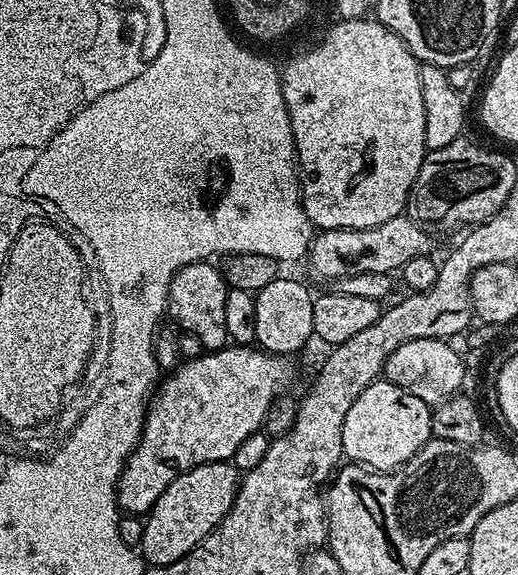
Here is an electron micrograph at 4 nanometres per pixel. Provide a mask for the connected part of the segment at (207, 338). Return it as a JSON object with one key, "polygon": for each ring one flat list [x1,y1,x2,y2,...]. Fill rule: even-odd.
{"polygon":[[205,261,202,263,191,263,182,269,176,271,175,277,170,281,170,289,168,290,168,310,167,318,173,319,175,326,181,332,188,332,198,337,198,341,202,341,205,352,218,351,221,347,229,342,226,333,226,293,229,285,224,279,224,272,219,266,215,267,215,262]]}

